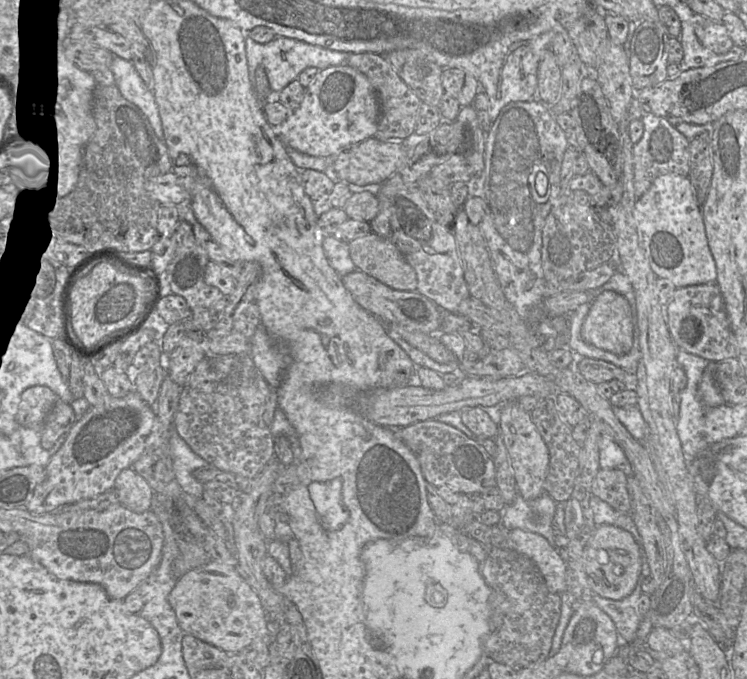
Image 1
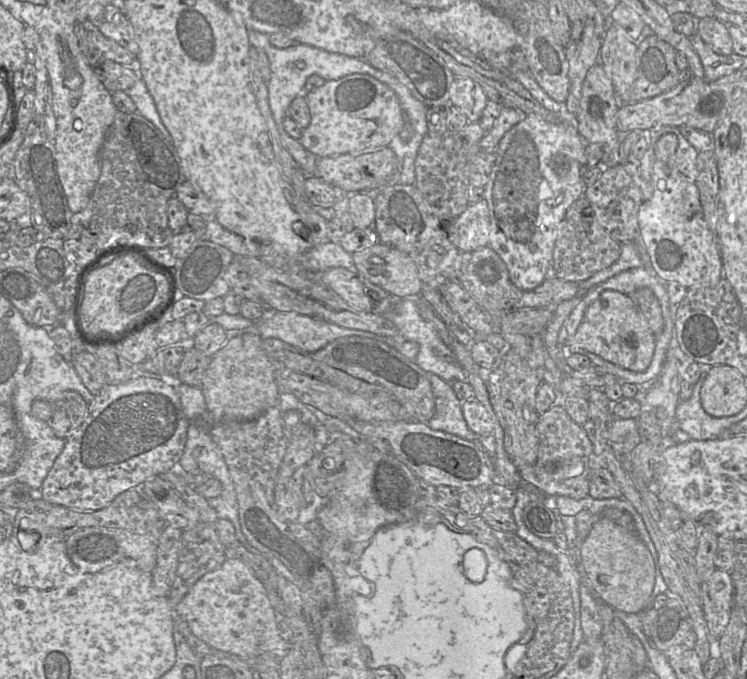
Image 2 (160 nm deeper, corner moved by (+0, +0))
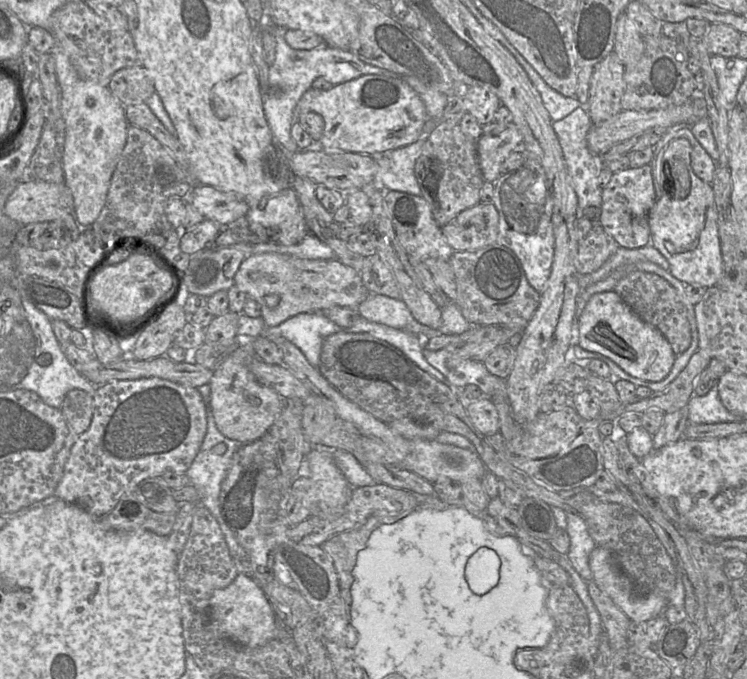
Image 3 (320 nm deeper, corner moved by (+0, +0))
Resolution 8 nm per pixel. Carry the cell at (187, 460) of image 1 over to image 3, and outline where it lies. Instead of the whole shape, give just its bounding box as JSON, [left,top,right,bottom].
[185,384,242,538]

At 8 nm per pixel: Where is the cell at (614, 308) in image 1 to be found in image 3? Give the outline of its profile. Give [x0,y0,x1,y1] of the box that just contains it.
[578,290,676,382]

